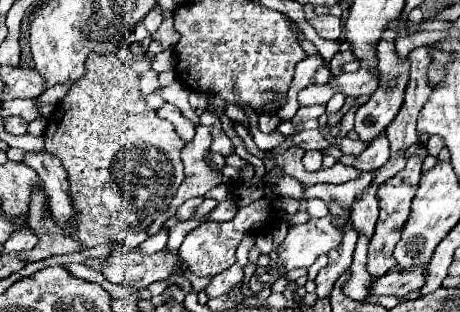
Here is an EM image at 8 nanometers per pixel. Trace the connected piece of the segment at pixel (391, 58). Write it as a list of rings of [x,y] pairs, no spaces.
[[[388,30],[388,38],[380,42],[380,70],[384,70],[384,78],[380,80],[378,90],[370,96],[370,100],[356,110],[356,126],[354,130],[358,132],[360,140],[372,140],[380,130],[386,130],[386,126],[392,122],[396,112],[402,106],[402,96],[404,96],[404,86],[408,82],[408,62],[402,62],[394,50],[394,38],[402,36],[406,32],[392,32]]]

